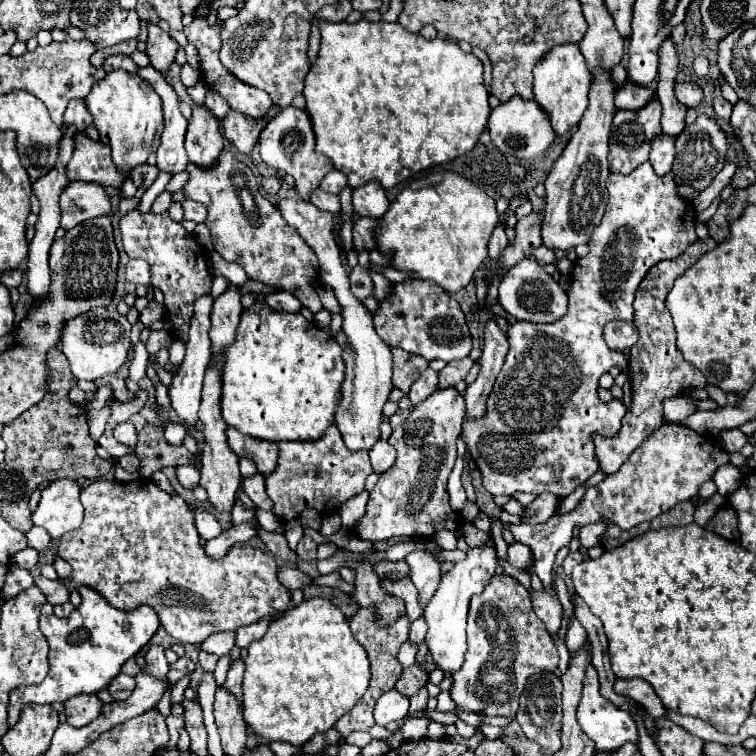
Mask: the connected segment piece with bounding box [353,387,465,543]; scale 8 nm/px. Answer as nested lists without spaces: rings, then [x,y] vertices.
[[[453,387],[437,389],[423,403],[411,409],[403,427],[395,427],[389,437],[389,443],[397,451],[397,461],[391,469],[379,475],[367,503],[367,513],[355,523],[353,535],[373,543],[387,541],[391,537],[433,539],[437,531],[455,531],[461,525],[461,517],[449,505],[447,477],[457,459],[455,441],[463,419],[465,399]]]

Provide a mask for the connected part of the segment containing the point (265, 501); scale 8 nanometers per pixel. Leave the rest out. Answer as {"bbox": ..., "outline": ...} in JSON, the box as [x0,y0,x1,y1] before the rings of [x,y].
{"bbox":[243,475,273,511],"outline":[[[253,475],[249,479],[243,481],[245,493],[249,495],[249,499],[263,511],[273,511],[273,501],[269,499],[267,491],[265,491],[265,477],[263,475]]]}

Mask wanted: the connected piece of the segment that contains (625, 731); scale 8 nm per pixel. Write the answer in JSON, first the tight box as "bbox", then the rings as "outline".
{"bbox":[577,663,639,751],"outline":[[[591,663],[585,669],[583,693],[581,693],[581,701],[577,705],[577,723],[585,731],[585,735],[595,743],[595,747],[599,751],[615,751],[615,749],[619,749],[627,741],[635,741],[635,743],[639,741],[639,737],[637,737],[637,725],[635,725],[631,713],[619,709],[617,705],[613,705],[611,701],[607,701],[599,693],[599,679],[597,679],[595,667]]]}

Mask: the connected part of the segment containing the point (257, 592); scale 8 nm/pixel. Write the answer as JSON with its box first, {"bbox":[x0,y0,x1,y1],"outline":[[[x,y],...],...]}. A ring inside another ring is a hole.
{"bbox":[59,479,291,645],"outline":[[[97,479],[81,489],[81,503],[85,507],[81,527],[59,539],[59,555],[73,569],[69,579],[61,579],[69,591],[91,587],[113,607],[127,611],[139,605],[151,605],[165,631],[179,643],[191,645],[201,645],[213,633],[235,631],[237,627],[257,623],[291,605],[291,591],[279,583],[279,565],[273,555],[255,547],[237,545],[221,561],[209,559],[199,543],[199,533],[185,499],[161,491],[151,479],[137,479],[131,483]]]}

